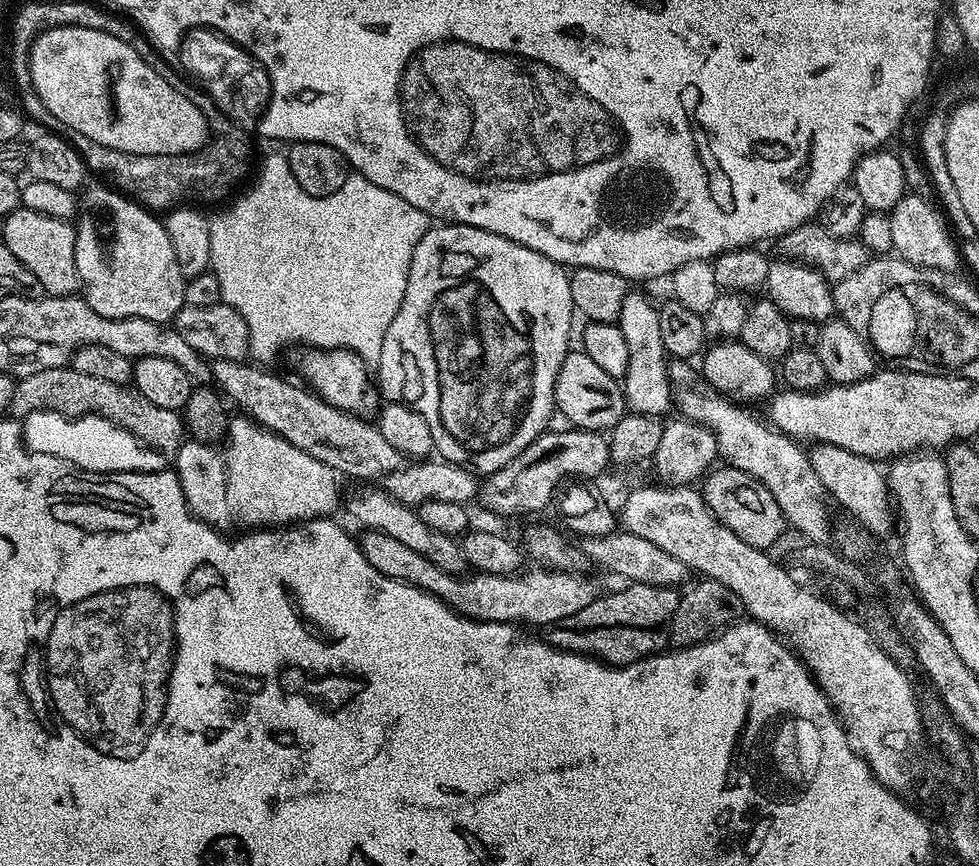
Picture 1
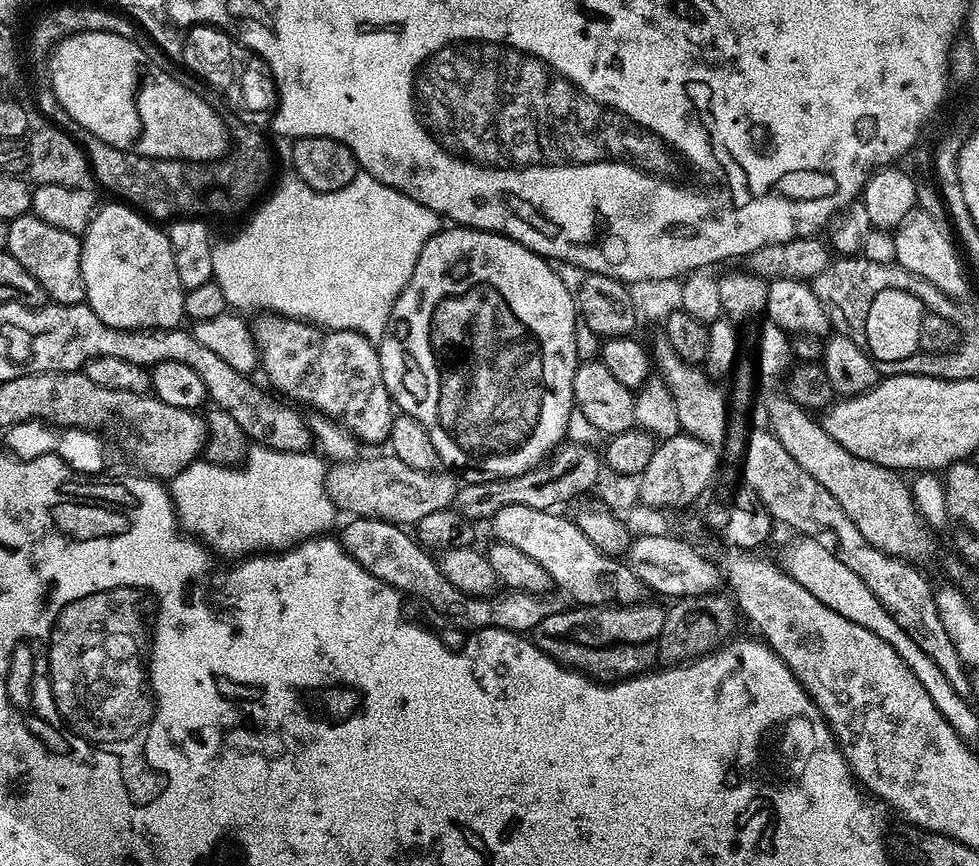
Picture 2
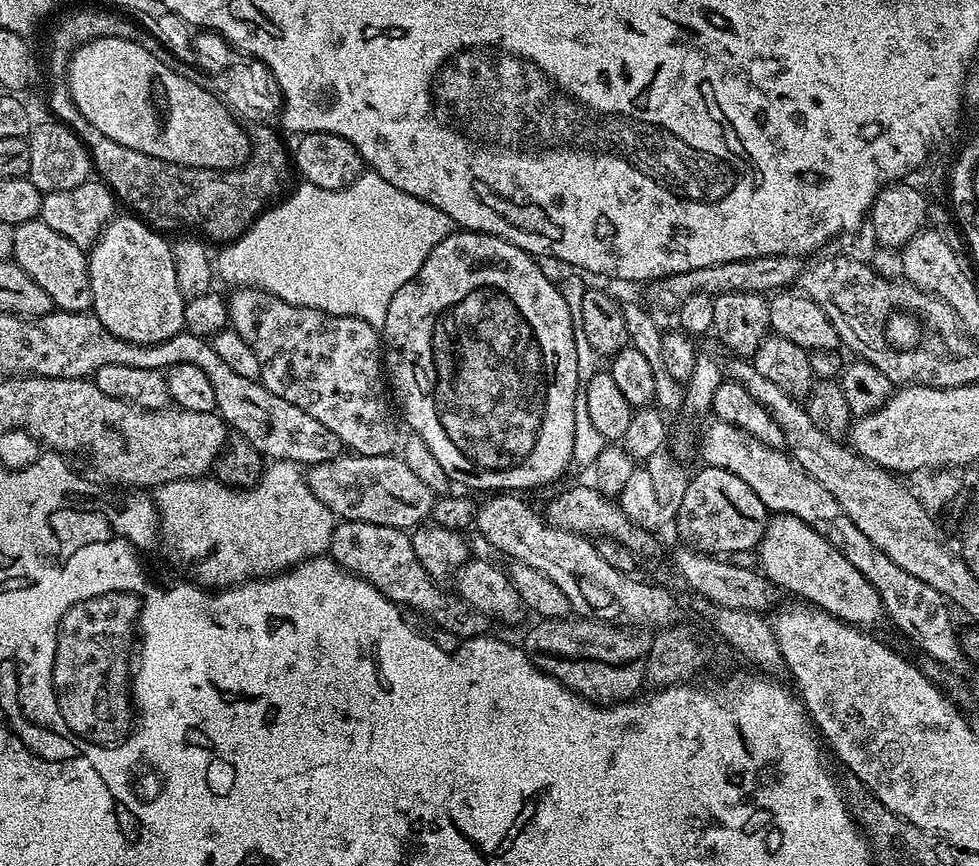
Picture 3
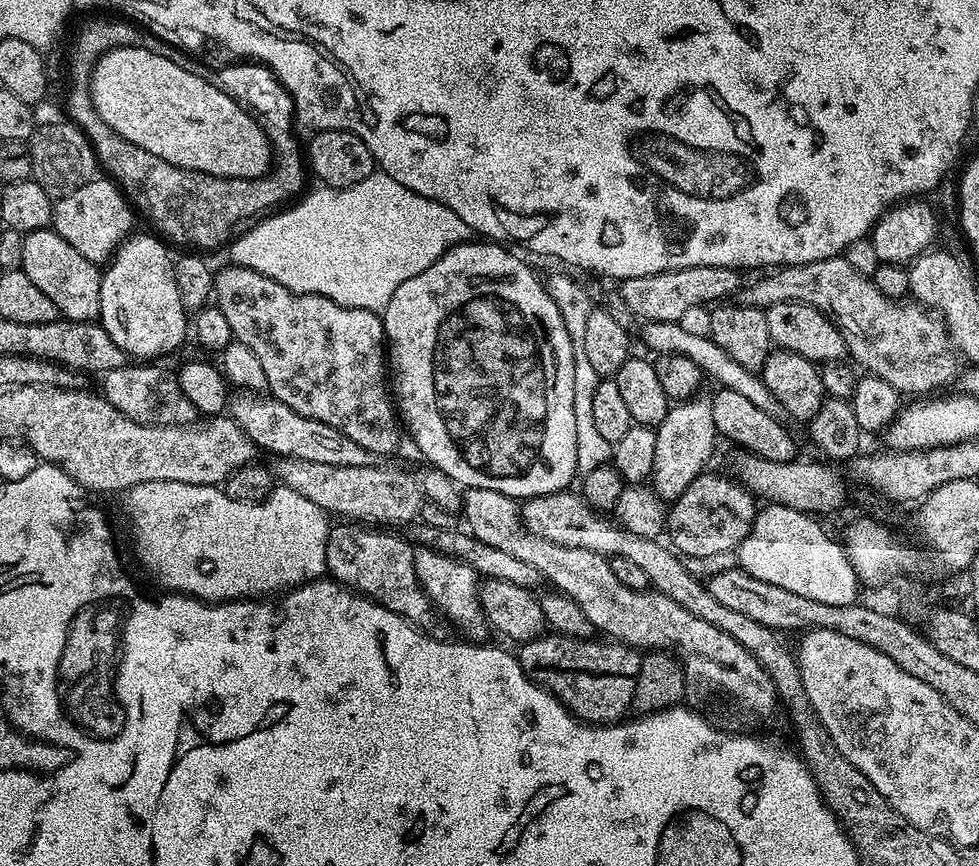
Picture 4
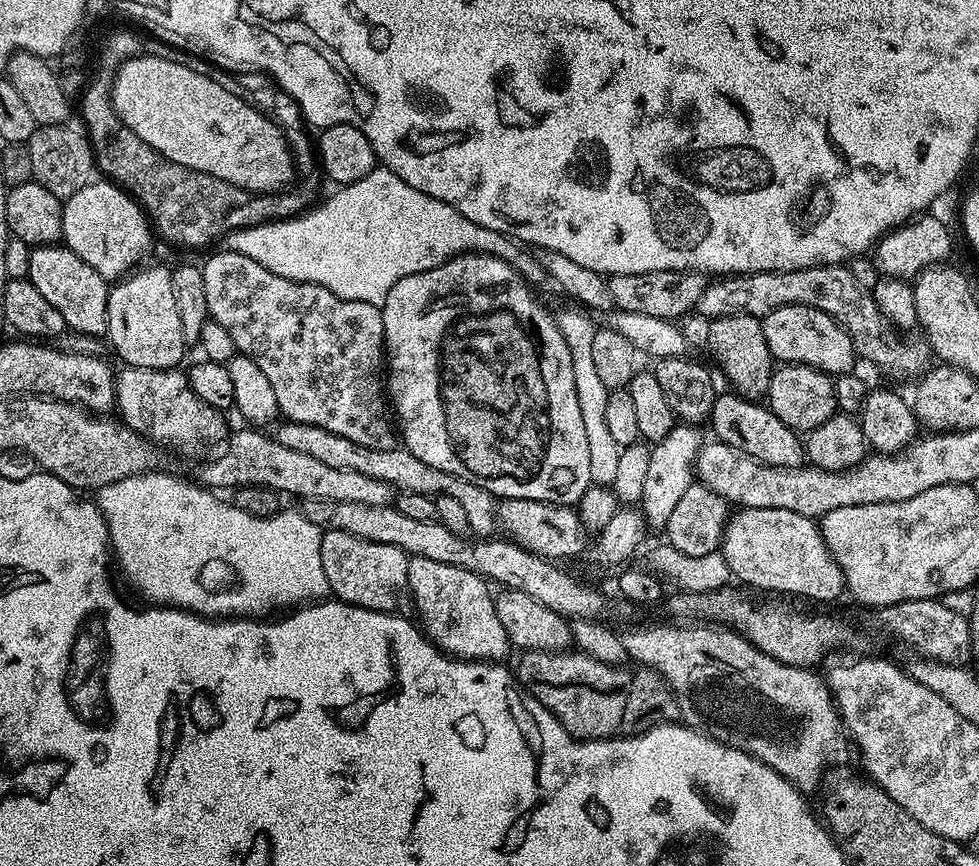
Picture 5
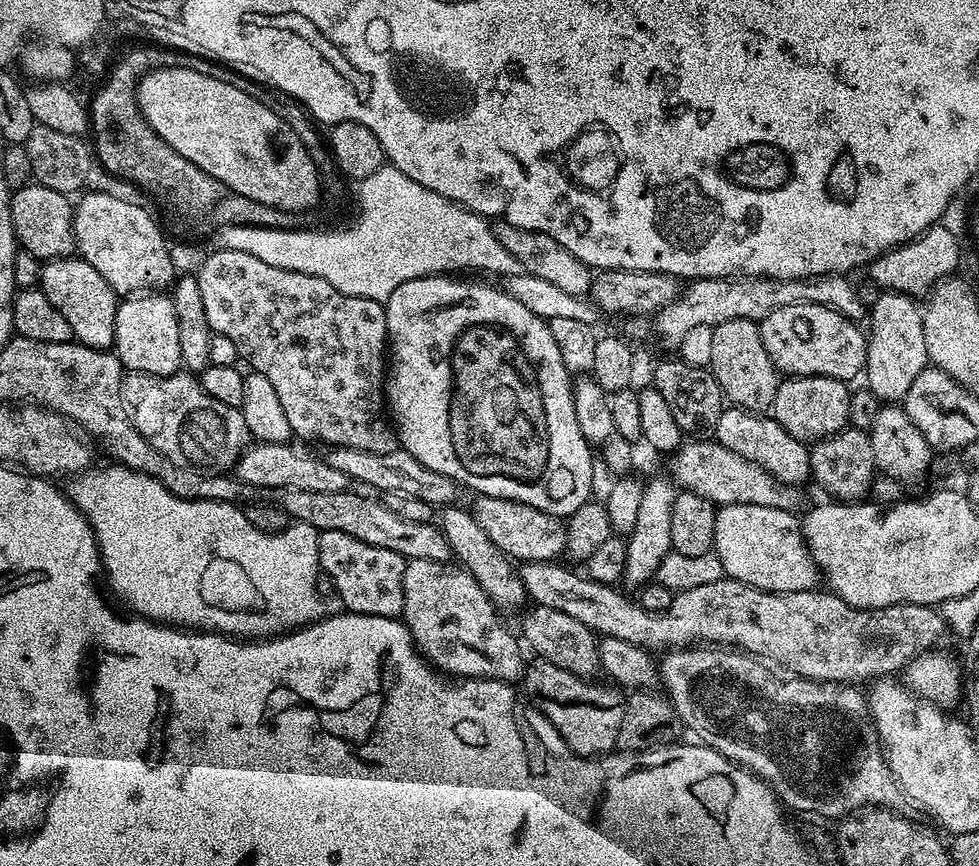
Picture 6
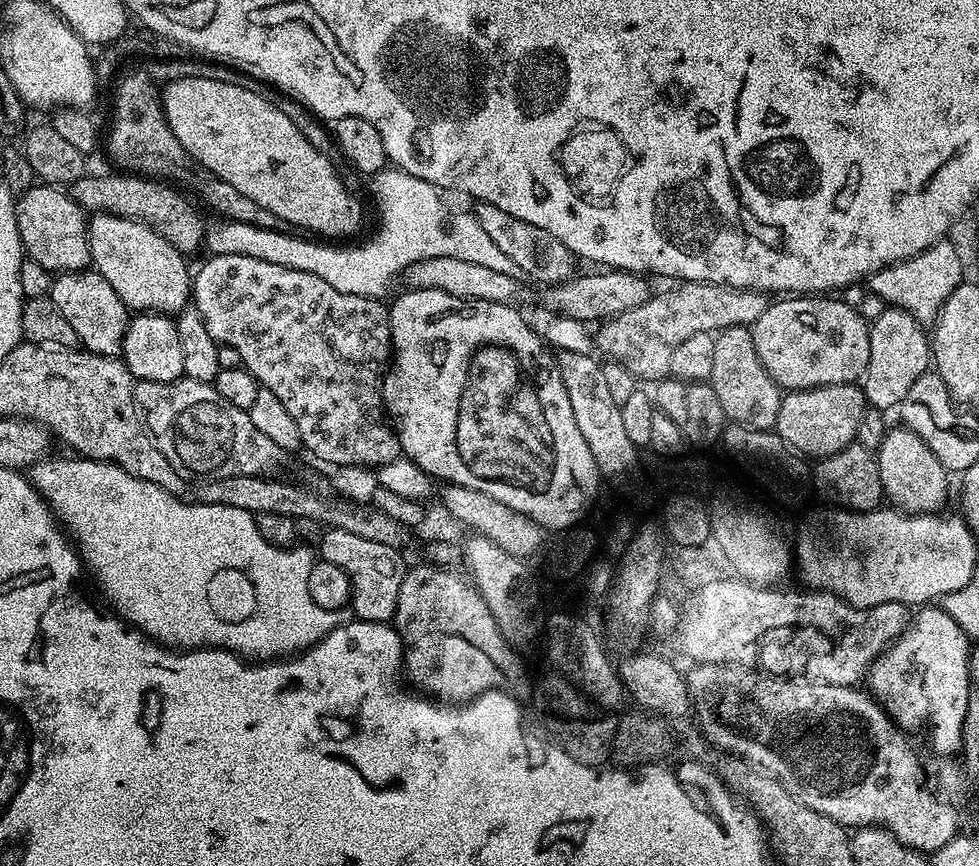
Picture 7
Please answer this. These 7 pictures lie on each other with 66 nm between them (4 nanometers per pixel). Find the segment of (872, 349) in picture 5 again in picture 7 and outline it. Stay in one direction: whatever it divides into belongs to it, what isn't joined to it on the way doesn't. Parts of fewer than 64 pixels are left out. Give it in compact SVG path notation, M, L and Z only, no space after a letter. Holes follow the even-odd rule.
M686 280L675 285L669 292L660 292L649 295L642 306L634 306L634 310L626 310L616 316L608 318L599 325L600 333L596 332L594 344L597 349L601 348L607 359L617 360L626 370L630 370L633 376L641 381L655 382L669 375L668 363L670 354L680 343L686 342L693 334L706 334L721 332L724 328L743 324L750 326L766 314L770 300L763 292L755 292L752 288L735 288L725 284L711 284L701 280Z

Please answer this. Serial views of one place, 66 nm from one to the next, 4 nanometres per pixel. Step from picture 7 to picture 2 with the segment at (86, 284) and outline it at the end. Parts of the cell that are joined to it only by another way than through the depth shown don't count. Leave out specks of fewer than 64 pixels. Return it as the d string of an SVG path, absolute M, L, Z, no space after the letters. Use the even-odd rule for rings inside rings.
M31 214L14 218L8 221L8 225L10 238L6 250L18 258L21 266L26 266L30 278L46 290L49 301L53 304L85 303L80 261L81 237L75 232L58 230L58 226L50 226L50 222L42 222Z

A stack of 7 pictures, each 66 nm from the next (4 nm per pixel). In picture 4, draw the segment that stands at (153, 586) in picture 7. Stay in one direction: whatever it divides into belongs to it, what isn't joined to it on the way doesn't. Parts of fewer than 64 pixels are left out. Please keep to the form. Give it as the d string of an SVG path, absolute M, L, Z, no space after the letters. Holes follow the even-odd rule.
M142 482L123 493L122 500L132 523L136 556L141 566L156 576L164 587L161 589L209 602L250 600L268 598L325 575L330 520L310 498L302 498L298 490L276 486L262 502L238 502L214 484Z

